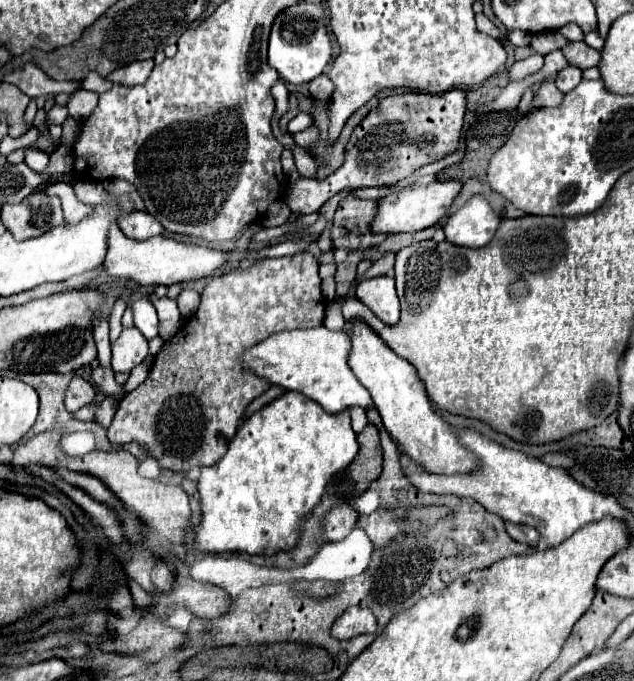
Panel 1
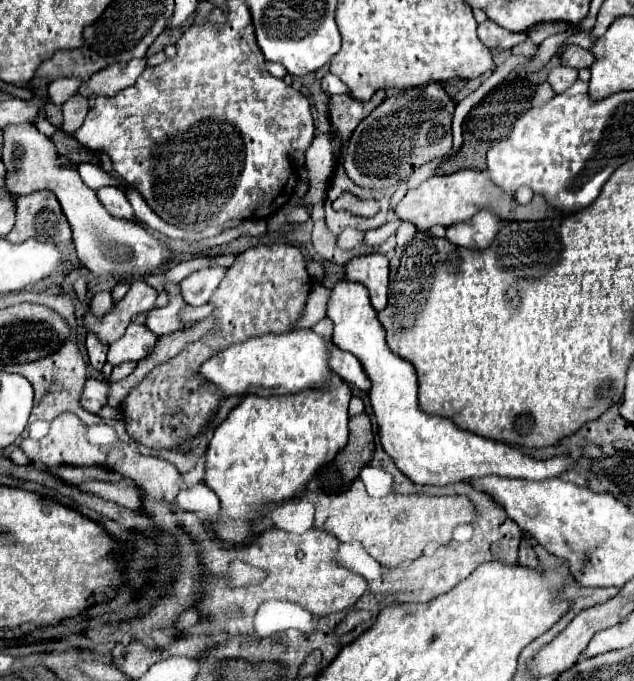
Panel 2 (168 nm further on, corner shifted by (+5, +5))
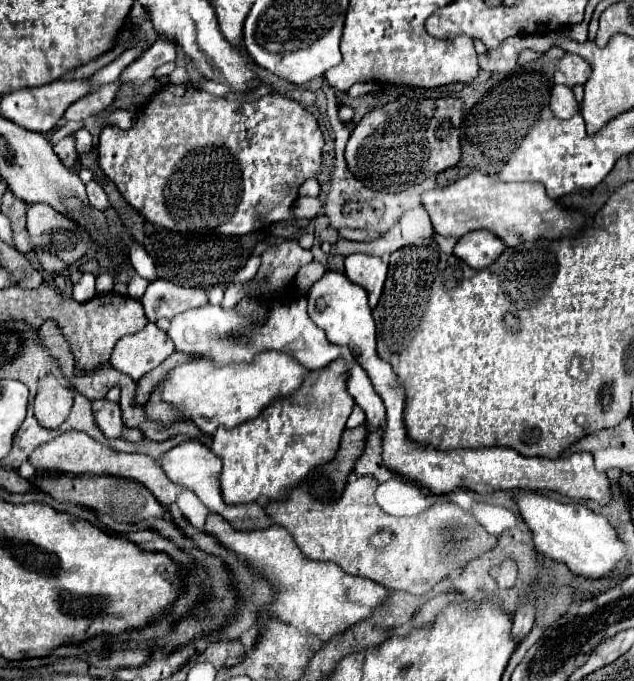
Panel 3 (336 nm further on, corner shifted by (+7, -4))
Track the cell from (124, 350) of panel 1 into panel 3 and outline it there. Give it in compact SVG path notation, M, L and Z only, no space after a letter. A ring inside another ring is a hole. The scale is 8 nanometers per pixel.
M148 323L142 331L122 337L110 357L110 365L138 381L142 375L158 367L174 351L172 341L154 323Z

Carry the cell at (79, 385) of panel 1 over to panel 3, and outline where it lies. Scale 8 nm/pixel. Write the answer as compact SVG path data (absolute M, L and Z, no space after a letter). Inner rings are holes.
M104 399L102 407L92 411L92 413L94 413L96 425L100 427L100 431L106 437L120 437L124 423L122 423L122 411L120 411L118 403L112 403L112 401Z

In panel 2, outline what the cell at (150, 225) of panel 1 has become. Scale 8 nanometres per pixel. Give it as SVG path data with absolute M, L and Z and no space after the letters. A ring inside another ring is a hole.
M106 186L106 188L100 188L98 192L98 198L100 202L104 204L104 208L112 214L112 216L118 216L118 218L134 218L134 212L132 212L132 206L124 194L124 190L120 188L114 188L114 186Z

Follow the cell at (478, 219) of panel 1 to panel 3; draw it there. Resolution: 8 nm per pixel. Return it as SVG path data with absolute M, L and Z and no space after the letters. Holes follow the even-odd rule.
M488 229L466 233L464 237L458 239L454 247L454 255L460 257L464 263L472 265L472 269L488 267L502 251L504 251L504 243Z

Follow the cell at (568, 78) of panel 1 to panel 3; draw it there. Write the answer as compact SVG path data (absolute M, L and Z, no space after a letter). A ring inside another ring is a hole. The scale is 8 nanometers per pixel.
M554 85L552 95L550 95L550 109L560 119L572 117L572 113L578 111L578 103L576 103L576 97L572 93L572 87L568 87L568 85Z

